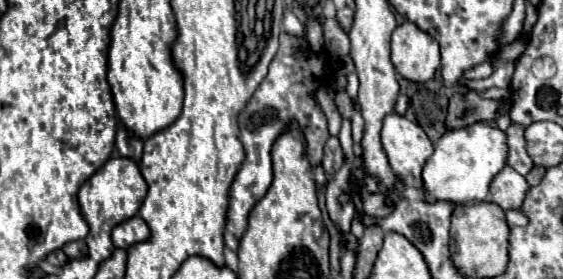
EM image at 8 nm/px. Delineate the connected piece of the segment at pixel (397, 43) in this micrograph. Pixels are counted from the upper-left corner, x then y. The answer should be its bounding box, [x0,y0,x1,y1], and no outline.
[391,21,439,83]

